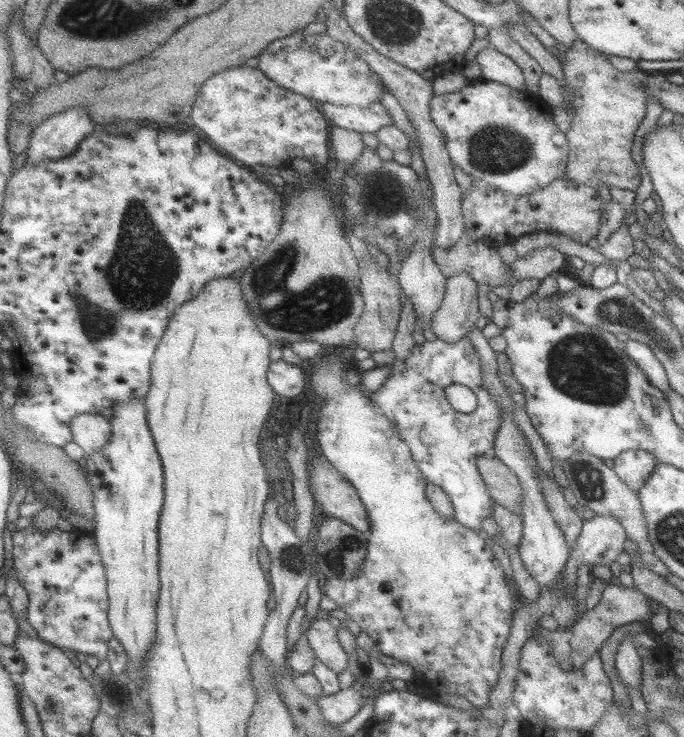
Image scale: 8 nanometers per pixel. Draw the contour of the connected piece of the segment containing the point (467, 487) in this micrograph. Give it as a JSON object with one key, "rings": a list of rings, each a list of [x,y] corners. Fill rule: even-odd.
{"rings":[[[466,336],[453,344],[439,338],[433,341],[425,340],[421,345],[415,345],[411,358],[408,360],[396,359],[391,366],[392,375],[377,392],[370,394],[371,400],[383,409],[385,416],[395,424],[403,440],[410,445],[415,465],[426,479],[426,484],[439,486],[443,490],[443,494],[449,498],[454,511],[454,519],[471,530],[480,530],[482,520],[492,516],[492,502],[480,478],[477,461],[482,455],[492,453],[495,434],[501,424],[502,412],[500,412],[498,402],[491,398],[487,389],[482,385],[480,362],[474,345]],[[450,384],[462,384],[474,392],[477,397],[477,406],[473,412],[469,414],[457,412],[447,402],[444,388]]]}

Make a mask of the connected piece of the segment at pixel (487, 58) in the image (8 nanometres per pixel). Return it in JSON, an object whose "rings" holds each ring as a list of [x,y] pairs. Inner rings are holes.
{"rings":[[[492,47],[477,52],[474,62],[478,64],[481,71],[480,79],[491,80],[507,88],[528,93],[521,69],[509,57]]]}

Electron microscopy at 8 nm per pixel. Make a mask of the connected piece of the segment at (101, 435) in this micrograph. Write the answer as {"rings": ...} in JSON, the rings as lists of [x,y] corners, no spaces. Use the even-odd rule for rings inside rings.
{"rings":[[[85,413],[71,423],[74,441],[88,456],[102,452],[113,439],[111,420],[99,413]]]}

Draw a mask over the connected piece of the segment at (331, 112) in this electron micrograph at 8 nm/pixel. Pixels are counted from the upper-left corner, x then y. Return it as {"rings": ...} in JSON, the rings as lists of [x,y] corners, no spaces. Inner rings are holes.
{"rings":[[[323,103],[320,107],[333,124],[357,132],[376,132],[394,124],[394,117],[382,104],[368,107],[339,106]]]}

